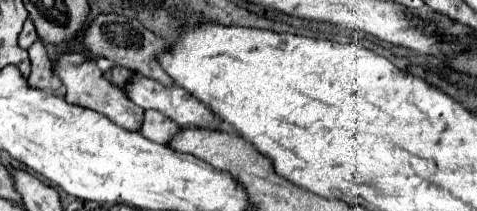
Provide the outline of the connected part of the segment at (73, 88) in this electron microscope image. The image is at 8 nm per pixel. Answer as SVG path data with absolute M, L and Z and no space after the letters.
M63 53L59 57L59 61L55 63L55 75L63 81L63 85L65 85L65 99L69 103L77 103L81 107L93 109L93 111L105 115L107 119L111 119L115 125L119 125L123 129L129 129L129 131L131 129L133 131L141 129L141 121L143 121L145 109L133 105L127 99L127 95L117 85L111 85L107 79L103 79L95 59L87 59L81 53Z

